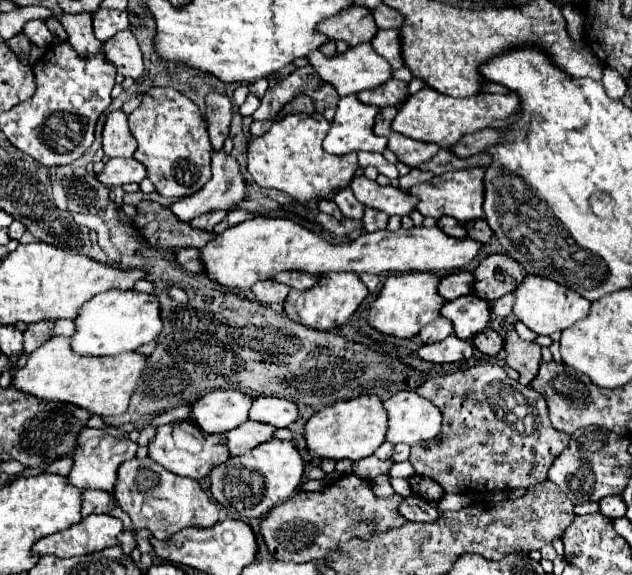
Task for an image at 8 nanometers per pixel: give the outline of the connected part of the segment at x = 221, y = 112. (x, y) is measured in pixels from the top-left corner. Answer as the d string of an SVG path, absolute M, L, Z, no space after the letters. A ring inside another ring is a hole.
M209 93L207 95L207 131L215 151L221 151L229 135L231 123L231 101L225 95Z

